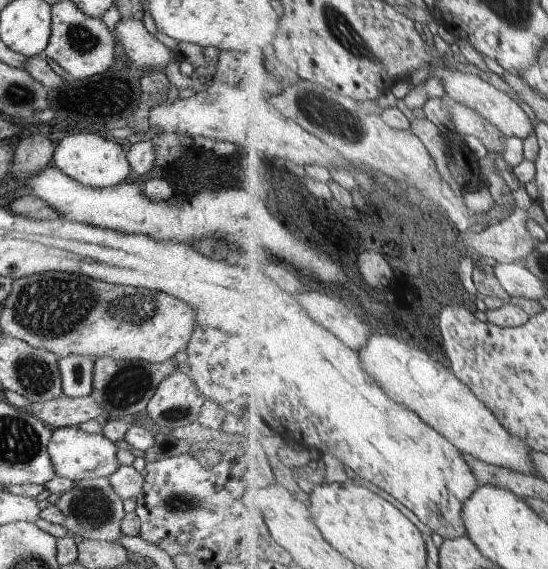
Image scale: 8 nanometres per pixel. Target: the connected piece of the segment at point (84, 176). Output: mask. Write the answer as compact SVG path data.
M73 134L63 138L53 151L51 164L55 165L63 174L71 176L81 184L91 187L108 187L114 185L127 176L129 170L124 150L97 134Z

